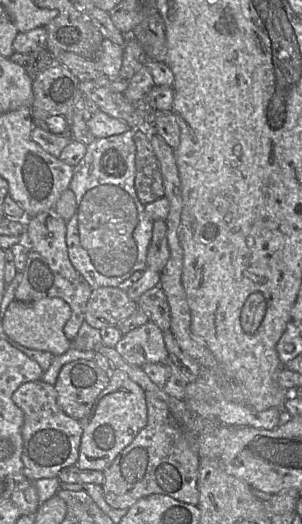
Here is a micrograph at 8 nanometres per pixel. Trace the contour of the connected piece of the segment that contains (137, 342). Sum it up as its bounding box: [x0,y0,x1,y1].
[114,320,168,366]

